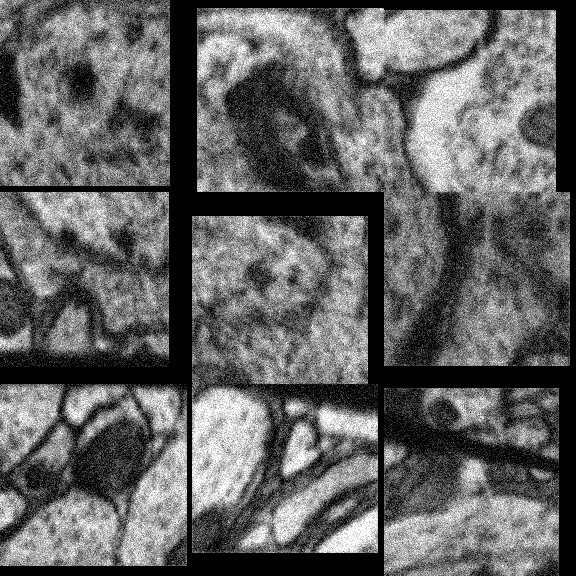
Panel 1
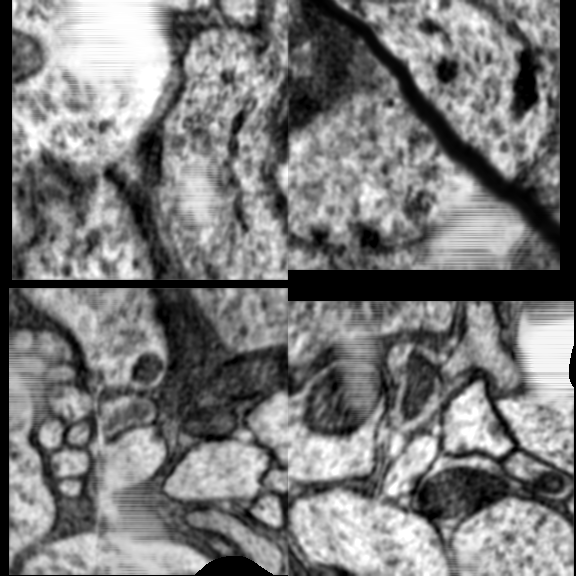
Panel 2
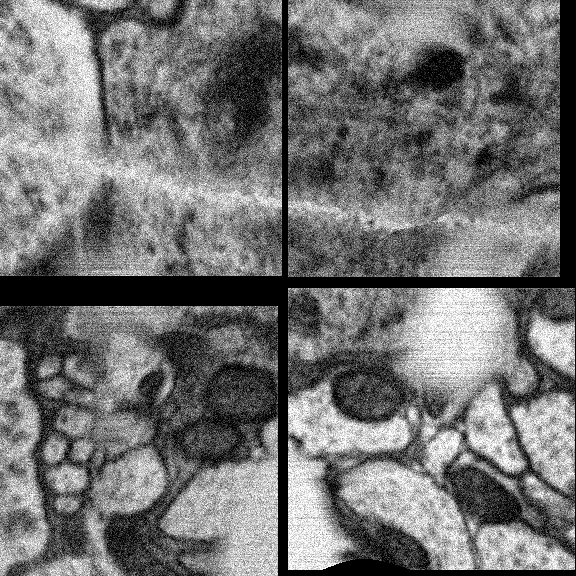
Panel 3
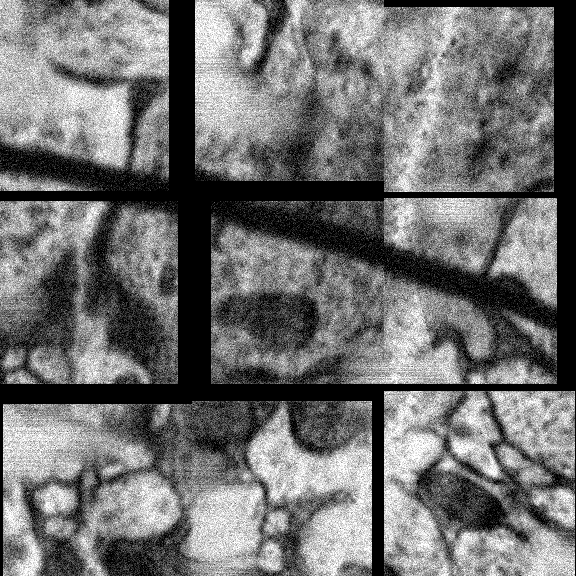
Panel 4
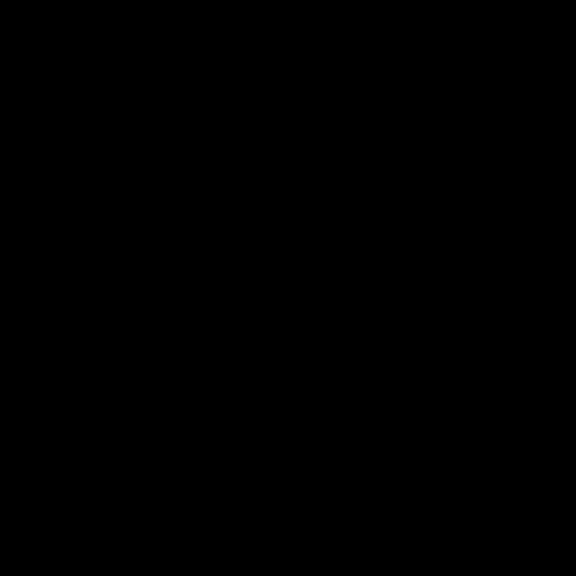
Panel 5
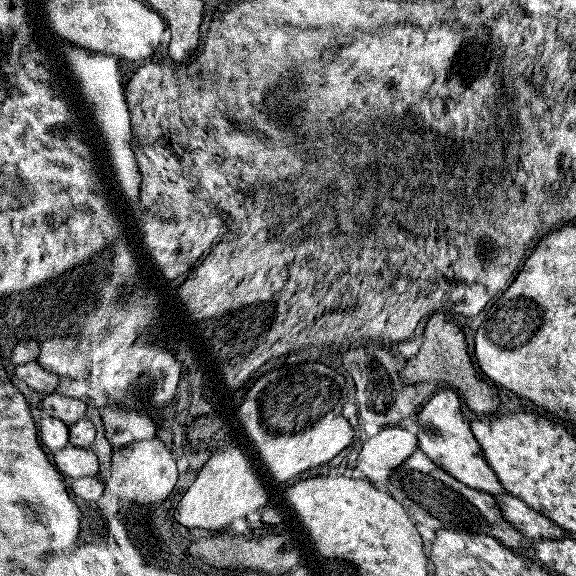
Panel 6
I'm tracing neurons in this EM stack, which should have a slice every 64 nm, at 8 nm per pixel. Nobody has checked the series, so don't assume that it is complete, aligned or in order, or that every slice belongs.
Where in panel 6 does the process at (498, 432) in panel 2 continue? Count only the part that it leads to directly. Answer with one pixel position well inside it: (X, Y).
(450, 444)

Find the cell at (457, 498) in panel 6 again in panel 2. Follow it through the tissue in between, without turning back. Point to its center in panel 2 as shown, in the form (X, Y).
(460, 487)

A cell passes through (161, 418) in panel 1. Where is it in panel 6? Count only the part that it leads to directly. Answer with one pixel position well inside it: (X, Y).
(385, 452)

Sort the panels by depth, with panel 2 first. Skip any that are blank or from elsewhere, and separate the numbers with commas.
2, 1, 3, 4, 6

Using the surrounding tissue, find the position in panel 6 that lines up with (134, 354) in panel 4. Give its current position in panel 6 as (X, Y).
(165, 347)

